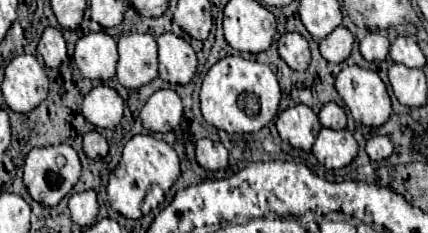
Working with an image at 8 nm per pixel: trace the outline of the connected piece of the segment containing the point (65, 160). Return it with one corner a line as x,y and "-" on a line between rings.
58,144
48,148
34,148
26,156
24,164
24,182
28,186
28,192
34,200
42,202
44,206
56,206
78,182
80,176
80,160
72,146

